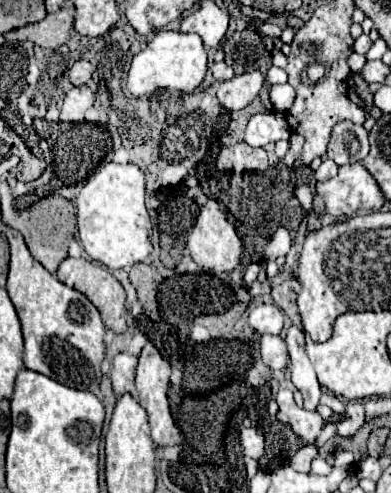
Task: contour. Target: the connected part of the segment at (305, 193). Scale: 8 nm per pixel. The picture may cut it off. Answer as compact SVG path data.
M299 185L299 187L295 189L295 196L300 201L305 213L312 211L314 194L311 192L311 189L307 187L307 185Z

